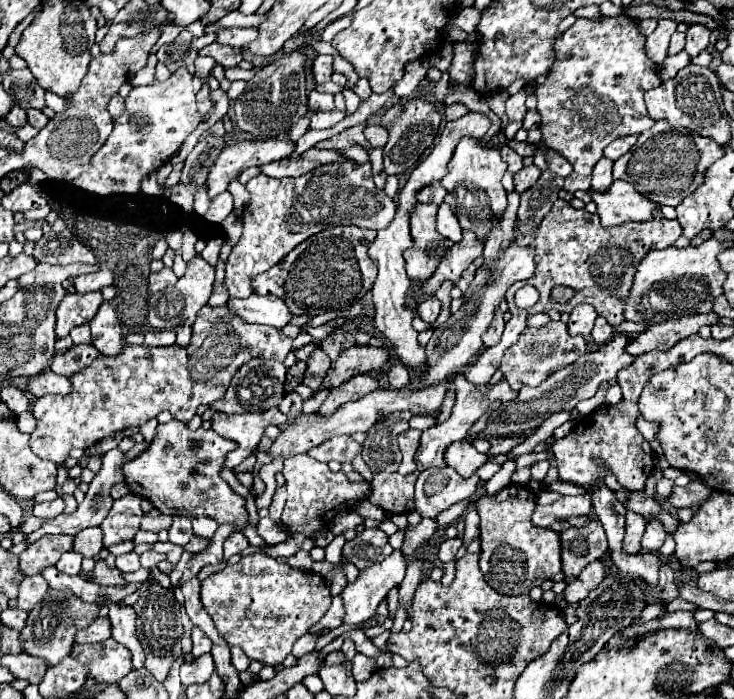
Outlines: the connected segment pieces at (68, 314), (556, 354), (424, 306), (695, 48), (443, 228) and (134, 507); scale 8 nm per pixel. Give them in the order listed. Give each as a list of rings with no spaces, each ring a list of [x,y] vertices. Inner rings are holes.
[[[101,292],[67,294],[57,308],[57,328],[55,328],[57,338],[65,338],[71,328],[91,322],[101,304],[103,304]]]
[[[549,322],[543,328],[527,328],[515,346],[505,352],[501,360],[501,372],[513,390],[521,386],[537,386],[553,372],[569,366],[585,352],[585,340],[581,336],[571,336],[563,322]]]
[[[435,296],[427,298],[427,302],[417,304],[417,314],[419,314],[419,316],[421,316],[421,320],[423,320],[423,322],[427,322],[427,324],[433,324],[433,322],[437,320],[439,310],[441,310],[441,304],[439,304],[439,300],[437,300]]]
[[[693,24],[693,26],[687,30],[685,52],[687,52],[691,58],[699,56],[699,52],[709,46],[709,36],[711,36],[711,30],[709,30],[709,28],[705,28],[703,24]]]
[[[443,202],[439,206],[439,212],[437,212],[437,232],[445,238],[449,238],[451,242],[459,242],[461,238],[461,226],[459,226],[459,220],[455,218],[455,214],[451,212],[451,208]]]
[[[129,492],[123,498],[115,500],[113,508],[109,510],[107,518],[101,524],[105,548],[133,540],[133,536],[139,532],[141,518],[143,510],[141,510],[141,498],[137,494]]]

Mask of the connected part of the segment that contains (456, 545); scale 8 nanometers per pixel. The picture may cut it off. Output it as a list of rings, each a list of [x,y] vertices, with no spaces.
[[[449,538],[449,540],[445,540],[445,542],[441,544],[441,548],[439,548],[439,560],[441,560],[441,562],[451,562],[451,560],[455,560],[455,554],[457,554],[457,550],[461,548],[461,544],[463,544],[461,538]]]

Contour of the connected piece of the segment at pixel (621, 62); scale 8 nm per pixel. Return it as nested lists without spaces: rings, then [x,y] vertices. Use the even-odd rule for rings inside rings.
[[[629,16],[603,18],[599,22],[579,18],[567,32],[559,36],[559,40],[555,42],[555,52],[557,52],[557,60],[551,72],[547,74],[547,80],[535,90],[537,112],[541,114],[543,144],[563,154],[573,166],[573,174],[565,178],[563,188],[567,192],[589,190],[591,172],[595,168],[595,162],[603,158],[605,146],[627,134],[641,134],[643,130],[655,124],[655,120],[647,114],[643,94],[645,90],[659,86],[661,78],[657,74],[655,62],[645,54],[645,36],[639,32],[637,20]],[[575,108],[583,108],[583,120]]]

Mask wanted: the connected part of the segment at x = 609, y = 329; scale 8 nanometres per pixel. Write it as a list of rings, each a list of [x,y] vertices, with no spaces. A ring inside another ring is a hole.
[[[597,318],[597,322],[595,322],[595,328],[593,328],[593,332],[591,332],[591,338],[595,340],[595,344],[599,344],[599,346],[603,346],[605,342],[609,342],[611,338],[613,338],[613,326],[605,320],[605,318]]]

